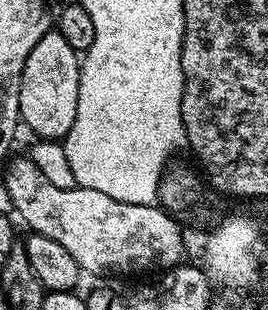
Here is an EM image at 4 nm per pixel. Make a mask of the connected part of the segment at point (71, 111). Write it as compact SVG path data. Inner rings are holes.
M50 29L34 45L20 76L19 109L21 122L43 140L61 140L69 133L77 114L81 60L75 49L56 29Z

